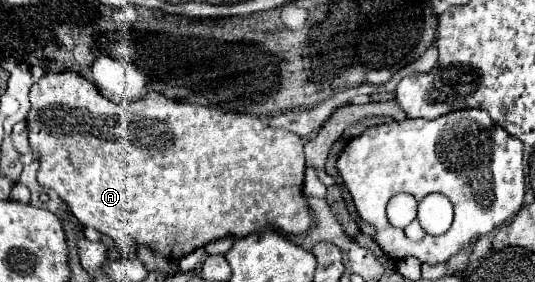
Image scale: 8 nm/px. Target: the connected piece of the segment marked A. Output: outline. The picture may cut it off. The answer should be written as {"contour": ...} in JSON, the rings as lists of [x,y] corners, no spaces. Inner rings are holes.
{"contour":[[[69,70],[59,72],[59,74],[41,76],[31,86],[29,102],[31,102],[31,108],[27,112],[27,140],[39,160],[37,182],[43,188],[55,190],[57,196],[69,204],[71,212],[75,214],[75,218],[83,226],[93,226],[101,234],[113,238],[113,242],[121,250],[123,258],[127,256],[123,250],[123,244],[127,238],[135,240],[137,248],[147,246],[155,256],[179,260],[179,258],[191,254],[193,250],[205,246],[211,240],[219,240],[219,238],[227,238],[227,236],[237,236],[237,238],[241,236],[243,238],[243,236],[249,236],[249,234],[263,230],[263,228],[275,228],[275,230],[283,230],[287,234],[305,234],[315,224],[313,214],[311,214],[307,200],[303,196],[303,172],[305,172],[303,144],[305,142],[303,142],[303,138],[299,138],[291,132],[269,128],[267,120],[273,116],[231,114],[231,112],[223,112],[219,108],[205,108],[205,106],[195,106],[195,104],[181,102],[181,100],[169,100],[159,92],[149,92],[143,100],[137,100],[137,102],[113,102],[113,100],[107,100],[105,96],[101,96],[99,90],[89,80],[85,80],[77,72],[69,72]],[[145,100],[149,100],[149,104],[153,104],[153,108],[141,108],[141,104],[145,104]]]}

